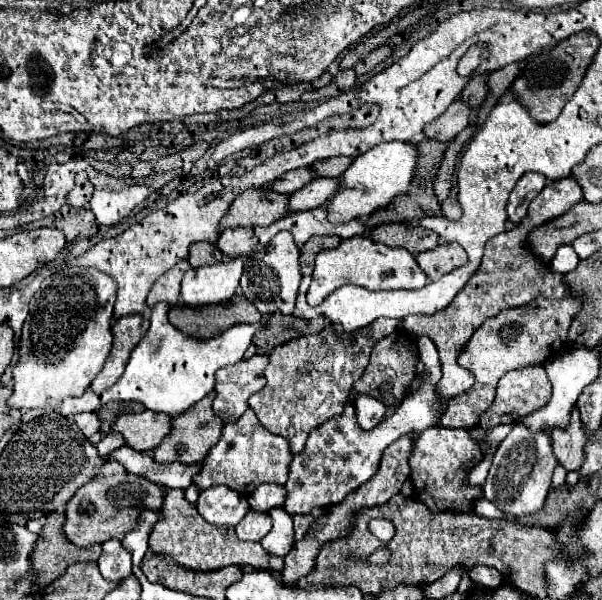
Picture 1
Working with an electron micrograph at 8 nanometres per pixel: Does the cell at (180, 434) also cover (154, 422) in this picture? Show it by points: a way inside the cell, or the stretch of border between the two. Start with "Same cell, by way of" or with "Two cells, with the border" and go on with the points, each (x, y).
Two cells, with the border (153, 451), (155, 450), (155, 447), (158, 447), (163, 442), (163, 439), (169, 434), (169, 431), (171, 430), (172, 418)

